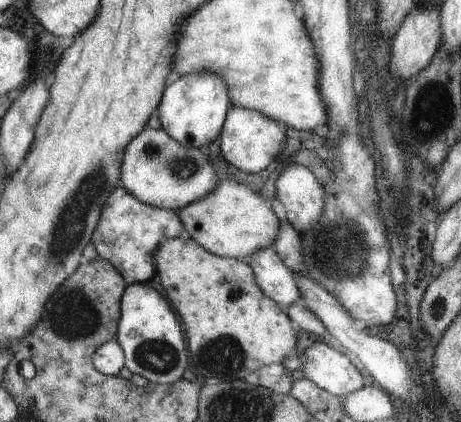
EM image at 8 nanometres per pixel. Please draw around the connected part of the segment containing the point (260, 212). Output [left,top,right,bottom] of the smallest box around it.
[176,177,279,259]

